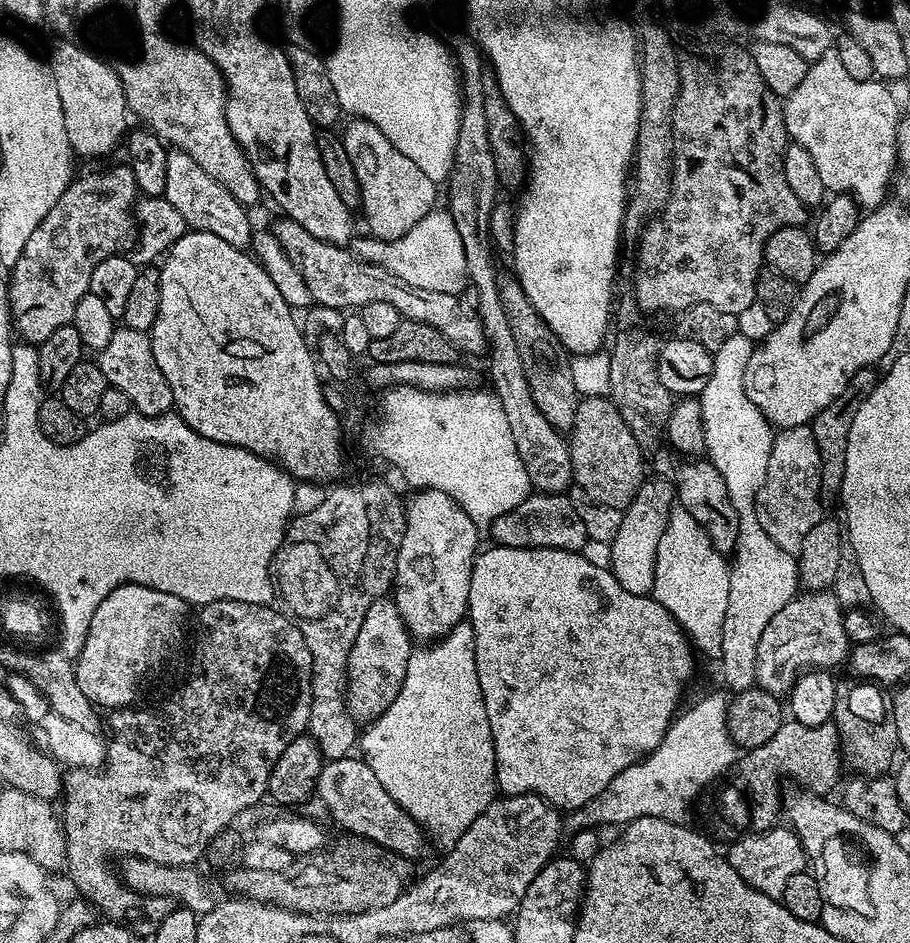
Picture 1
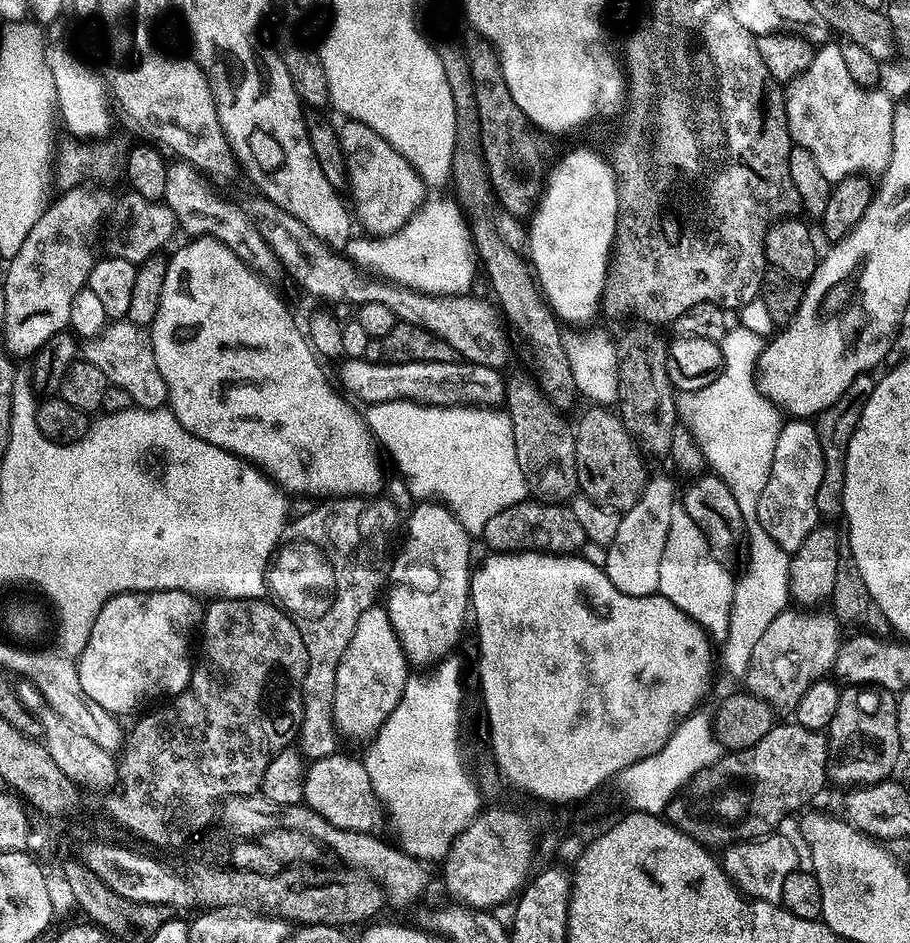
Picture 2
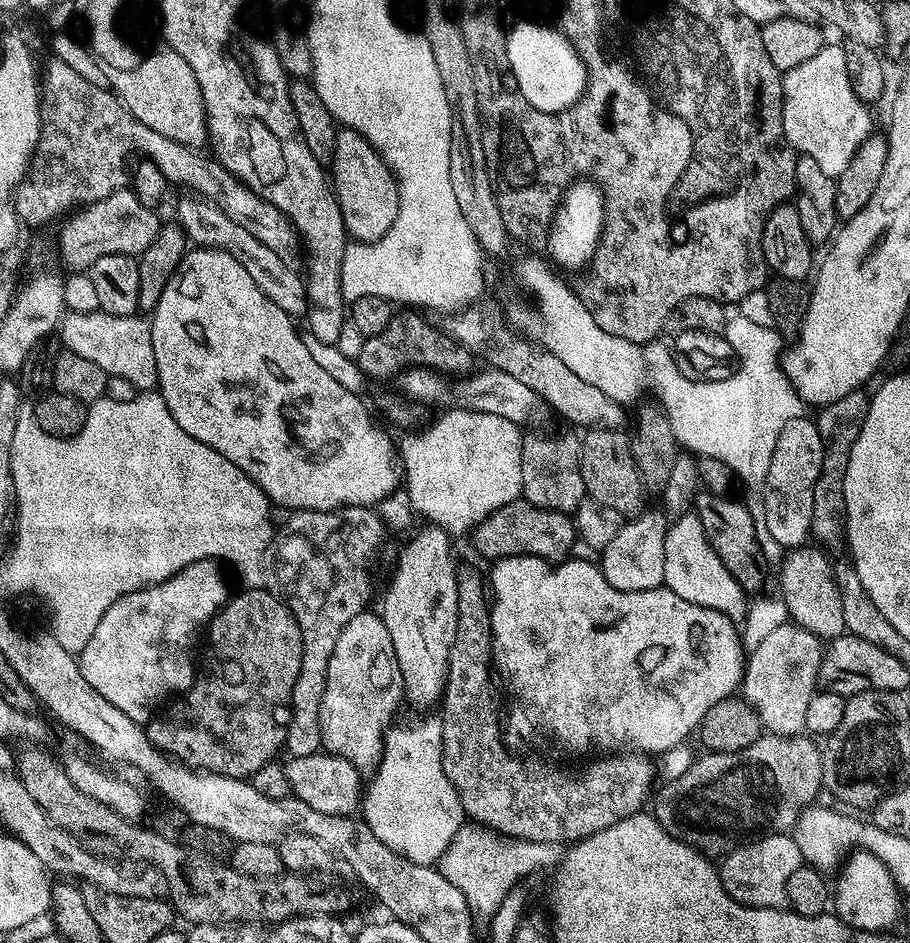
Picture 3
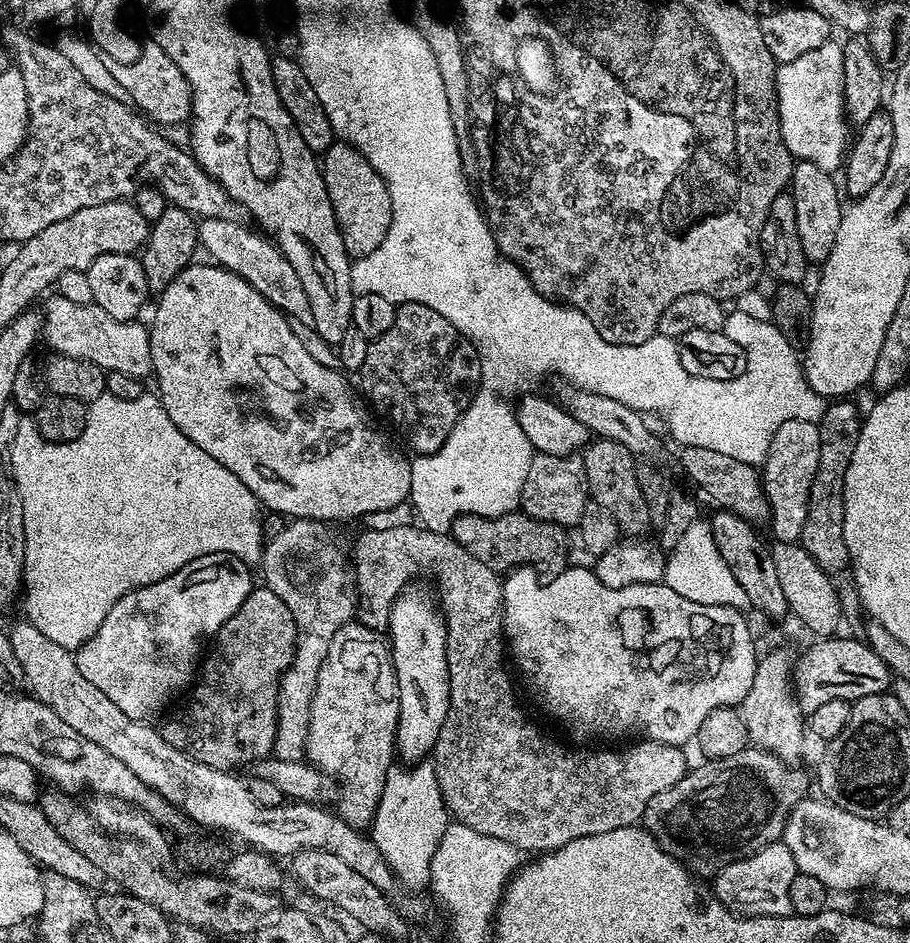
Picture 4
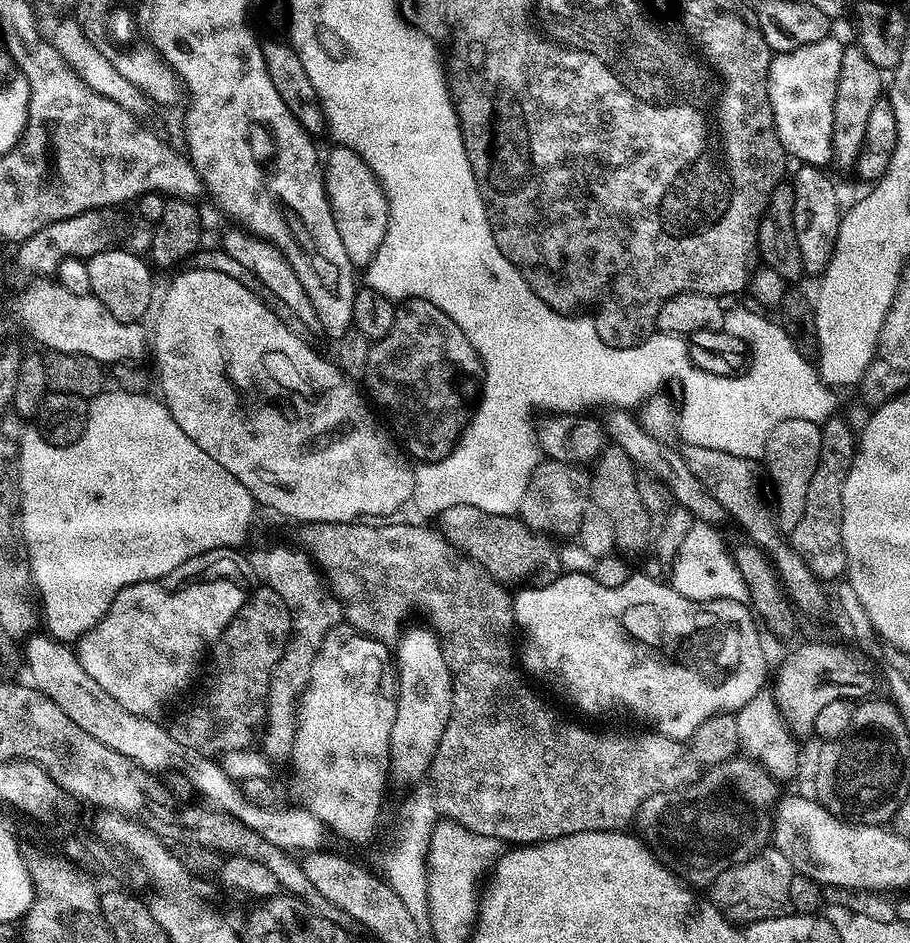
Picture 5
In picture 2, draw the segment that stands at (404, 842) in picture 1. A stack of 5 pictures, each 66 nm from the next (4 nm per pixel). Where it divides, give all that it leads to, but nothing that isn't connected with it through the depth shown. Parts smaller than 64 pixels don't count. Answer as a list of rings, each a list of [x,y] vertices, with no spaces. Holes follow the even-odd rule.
[[[343,752],[309,763],[305,769],[303,794],[303,801],[309,808],[314,809],[320,817],[326,818],[331,825],[338,826],[339,829],[373,831],[376,818],[380,816],[378,801],[373,794],[370,776],[363,761]]]

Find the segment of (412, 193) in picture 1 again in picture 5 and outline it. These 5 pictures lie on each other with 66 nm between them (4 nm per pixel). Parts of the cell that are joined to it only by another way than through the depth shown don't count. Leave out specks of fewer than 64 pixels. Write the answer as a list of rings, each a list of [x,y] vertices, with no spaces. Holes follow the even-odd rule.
[[[332,146],[328,156],[326,152],[323,157],[322,167],[324,189],[328,195],[330,210],[334,214],[334,226],[338,226],[342,247],[346,249],[346,258],[350,258],[353,269],[367,269],[378,254],[378,246],[382,246],[382,238],[386,238],[388,225],[386,194],[370,166],[366,166],[364,159],[354,150]]]

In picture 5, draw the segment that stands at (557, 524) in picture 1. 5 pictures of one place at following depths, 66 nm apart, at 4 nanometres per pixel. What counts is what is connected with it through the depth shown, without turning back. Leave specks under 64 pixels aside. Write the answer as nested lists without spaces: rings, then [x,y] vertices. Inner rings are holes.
[[[450,506],[438,516],[438,531],[457,552],[483,568],[493,580],[505,585],[523,585],[536,576],[537,585],[548,584],[561,575],[560,554],[549,537],[528,528],[519,515],[490,514],[478,506]]]

